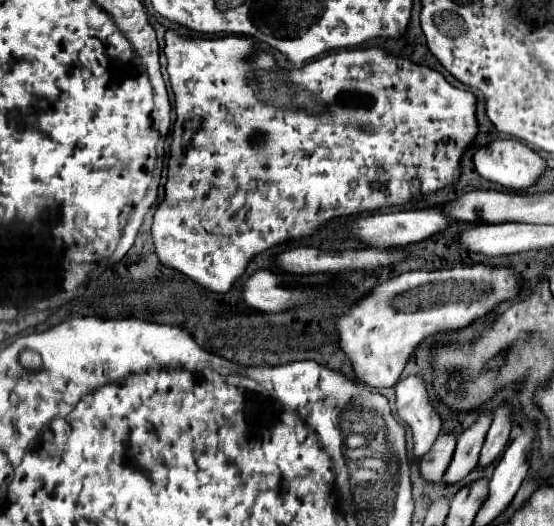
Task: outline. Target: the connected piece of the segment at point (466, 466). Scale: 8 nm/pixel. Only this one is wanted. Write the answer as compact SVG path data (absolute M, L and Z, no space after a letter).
M485 415L485 417L479 417L473 425L469 425L459 435L453 461L451 461L449 469L443 475L443 483L445 485L459 483L459 479L467 477L477 467L481 445L485 441L485 433L489 431L489 425L491 425L491 417Z

